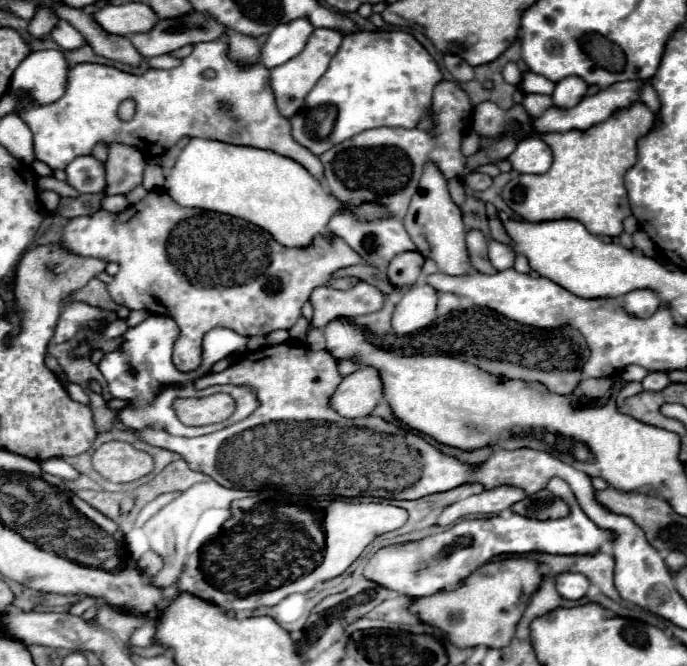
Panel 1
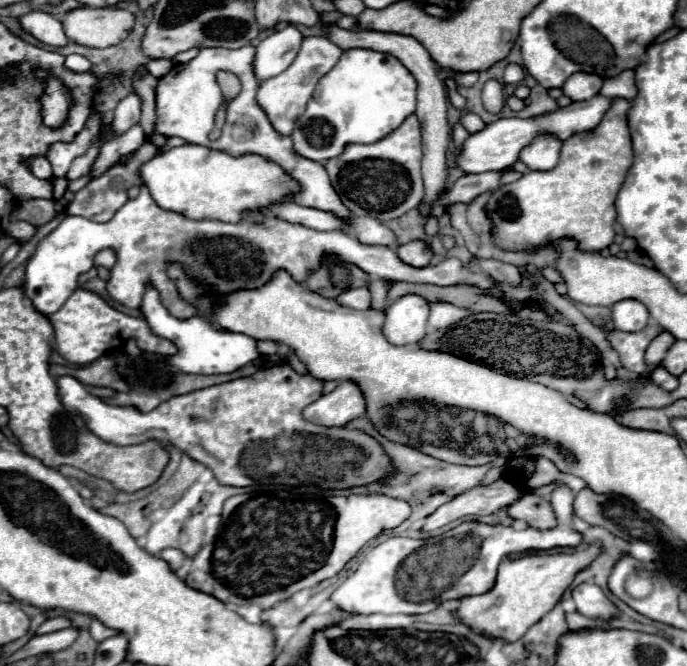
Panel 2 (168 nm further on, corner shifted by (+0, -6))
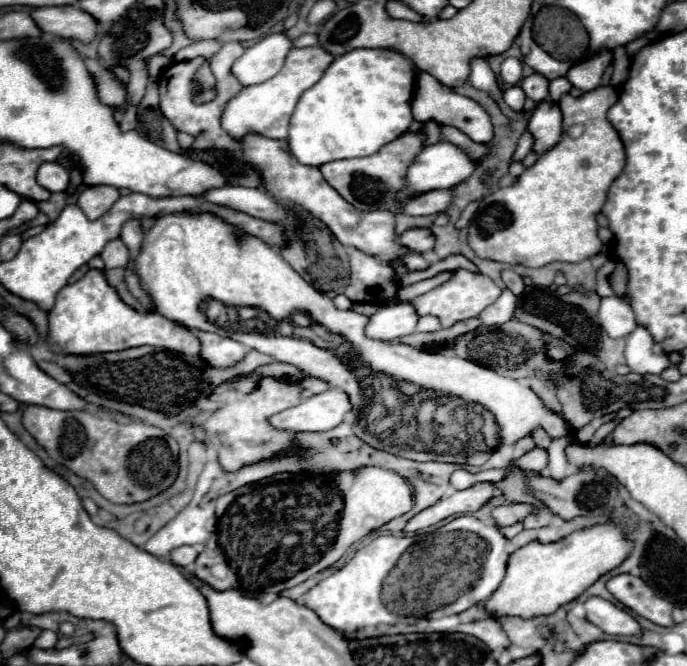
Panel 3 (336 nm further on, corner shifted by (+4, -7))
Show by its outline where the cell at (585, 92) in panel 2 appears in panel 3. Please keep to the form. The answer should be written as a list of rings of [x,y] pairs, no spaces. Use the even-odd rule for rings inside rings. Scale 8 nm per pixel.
[[[602,50],[600,54],[594,54],[592,58],[572,66],[572,70],[568,70],[566,78],[570,80],[572,86],[584,90],[584,92],[590,92],[594,88],[598,88],[602,84],[602,78],[600,78],[600,72],[604,74],[606,66],[612,62],[612,52],[610,50]]]

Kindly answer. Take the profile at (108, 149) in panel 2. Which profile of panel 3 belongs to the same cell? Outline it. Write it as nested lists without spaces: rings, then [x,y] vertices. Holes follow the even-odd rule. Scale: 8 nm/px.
[[[130,104],[126,110],[124,110],[124,118],[120,122],[120,128],[122,130],[134,130],[136,128],[136,112],[138,112],[138,106],[136,104]]]

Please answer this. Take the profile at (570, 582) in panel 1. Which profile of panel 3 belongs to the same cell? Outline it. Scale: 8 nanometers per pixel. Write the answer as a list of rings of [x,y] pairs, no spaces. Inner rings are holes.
[[[588,598],[586,604],[586,618],[602,628],[606,634],[612,636],[640,636],[642,628],[640,624],[622,608],[614,606],[612,602],[604,598]]]

